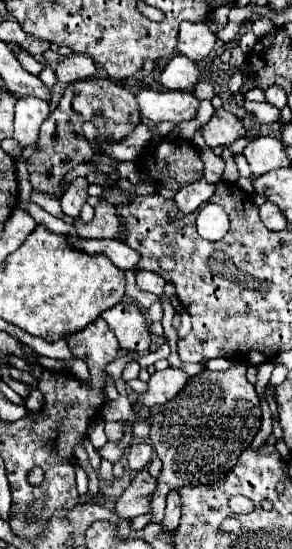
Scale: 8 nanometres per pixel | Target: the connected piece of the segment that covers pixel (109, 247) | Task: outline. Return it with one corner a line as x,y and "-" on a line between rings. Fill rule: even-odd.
68,235
68,241
72,245
76,245
78,249
86,251
86,253
104,253
106,257
112,259
112,263
118,269
130,269
136,271
138,261
140,261
140,253
136,249
130,249
124,241
116,241
116,239
80,239
74,235

